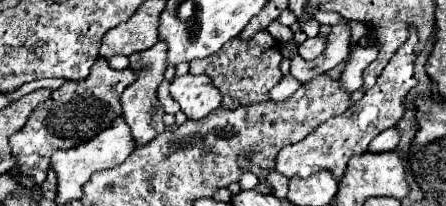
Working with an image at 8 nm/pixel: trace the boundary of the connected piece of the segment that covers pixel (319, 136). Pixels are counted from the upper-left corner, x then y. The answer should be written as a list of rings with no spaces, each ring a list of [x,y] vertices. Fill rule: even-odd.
[[[411,28],[409,38],[393,54],[389,64],[383,68],[375,86],[371,90],[367,90],[365,96],[359,102],[355,102],[345,114],[339,114],[339,116],[323,122],[321,126],[315,128],[315,132],[311,132],[301,142],[297,142],[293,146],[285,146],[277,156],[277,172],[281,172],[287,178],[291,178],[291,176],[307,178],[315,172],[329,170],[341,182],[341,176],[345,176],[349,158],[355,154],[367,152],[373,136],[395,126],[403,118],[403,114],[405,114],[403,100],[409,94],[409,90],[417,84],[417,80],[413,76],[413,62],[417,58],[415,44],[417,44],[417,32],[415,32],[415,28]]]

